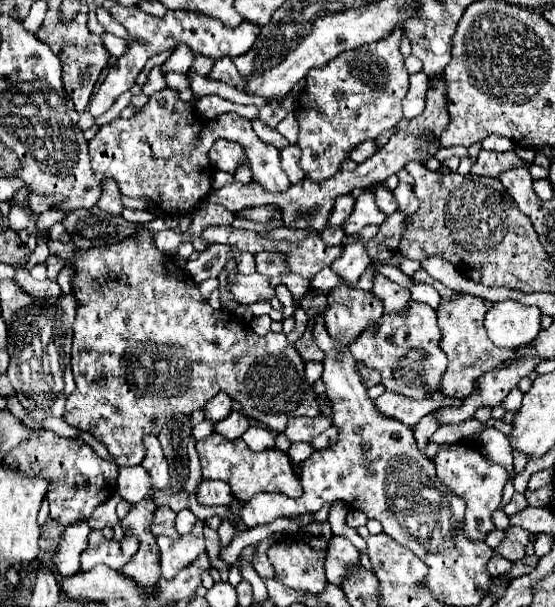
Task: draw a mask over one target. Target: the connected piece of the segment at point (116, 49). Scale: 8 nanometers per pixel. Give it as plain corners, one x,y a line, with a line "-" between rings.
109,32
103,34
103,42
105,42
105,48
111,52
111,56
115,56
115,58
119,58
123,54
125,46
129,46
127,40
121,40
121,38
117,38
117,36
109,34

